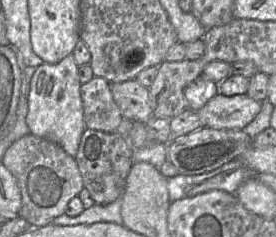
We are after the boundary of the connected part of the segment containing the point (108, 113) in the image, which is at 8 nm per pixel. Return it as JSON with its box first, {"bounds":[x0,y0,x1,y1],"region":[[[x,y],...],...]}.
{"bounds":[80,76,124,133],"region":[[[94,76],[80,85],[83,119],[86,128],[113,133],[124,120],[110,90],[110,83]]]}

